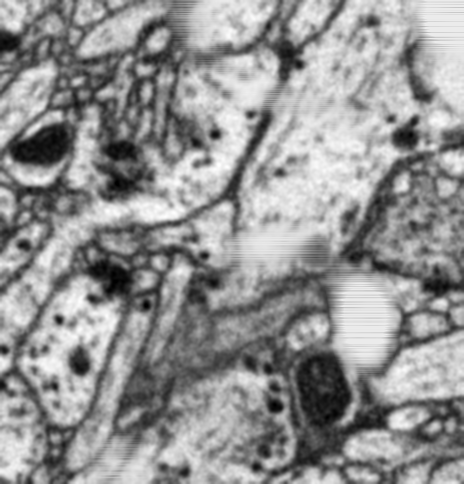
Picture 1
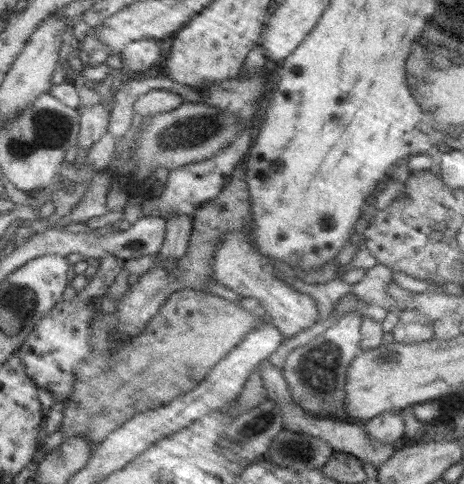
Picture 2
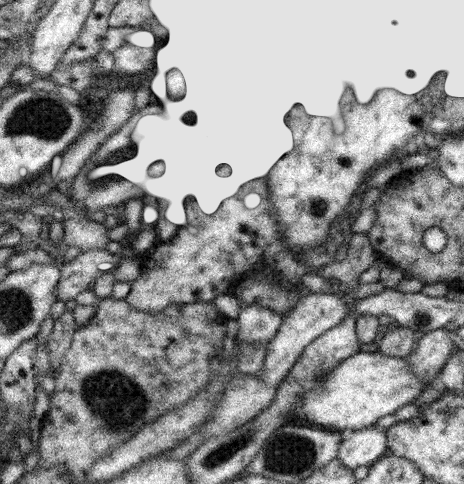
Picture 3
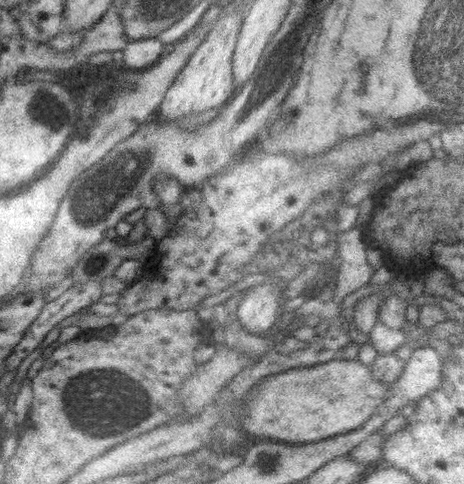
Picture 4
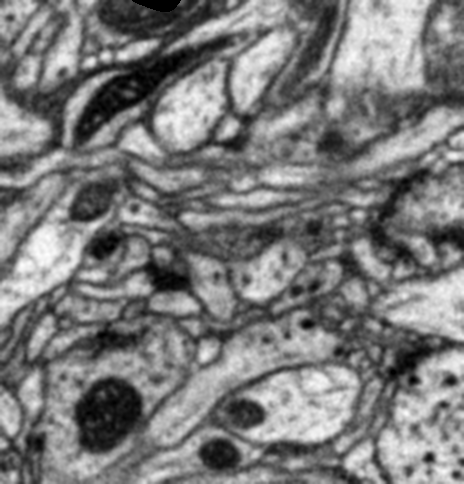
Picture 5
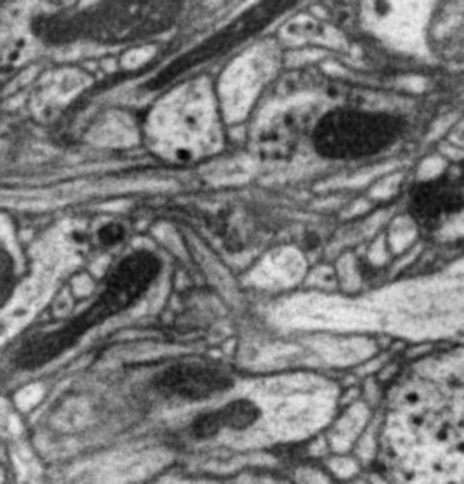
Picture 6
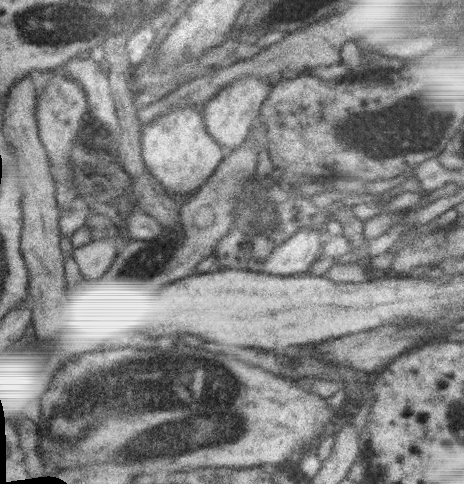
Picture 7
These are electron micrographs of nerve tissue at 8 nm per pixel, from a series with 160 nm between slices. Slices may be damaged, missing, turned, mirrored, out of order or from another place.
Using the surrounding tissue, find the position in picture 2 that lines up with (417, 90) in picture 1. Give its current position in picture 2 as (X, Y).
(414, 94)

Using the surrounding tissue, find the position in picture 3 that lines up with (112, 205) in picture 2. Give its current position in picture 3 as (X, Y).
(112, 205)

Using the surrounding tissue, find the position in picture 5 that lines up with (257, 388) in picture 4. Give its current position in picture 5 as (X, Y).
(268, 383)

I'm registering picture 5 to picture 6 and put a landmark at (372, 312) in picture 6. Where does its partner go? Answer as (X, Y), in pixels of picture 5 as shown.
(374, 306)

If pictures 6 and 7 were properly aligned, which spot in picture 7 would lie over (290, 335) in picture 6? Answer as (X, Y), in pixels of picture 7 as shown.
(291, 331)

